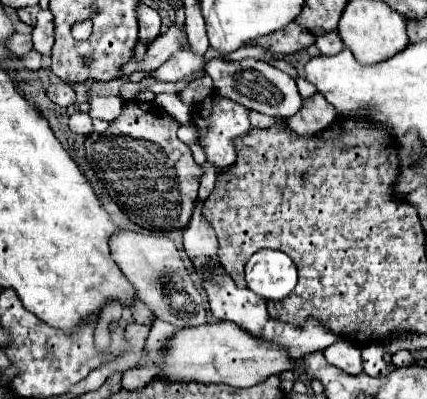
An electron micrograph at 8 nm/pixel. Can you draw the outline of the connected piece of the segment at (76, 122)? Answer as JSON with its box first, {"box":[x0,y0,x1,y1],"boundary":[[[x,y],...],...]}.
{"box":[70,110,94,136],"boundary":[[[76,110],[72,116],[70,116],[70,130],[74,132],[74,134],[82,134],[82,136],[90,136],[92,132],[94,132],[94,128],[92,128],[92,118],[90,118],[90,114],[84,114],[84,112],[80,112],[80,110]]]}

